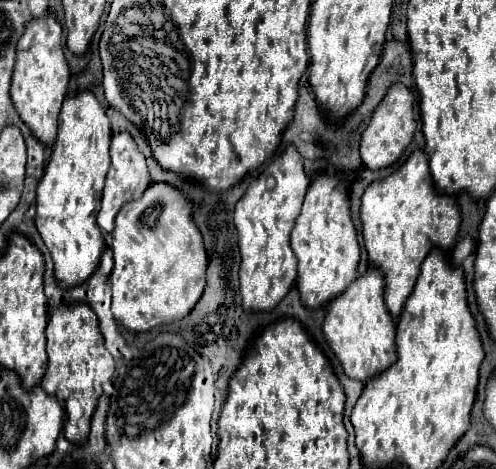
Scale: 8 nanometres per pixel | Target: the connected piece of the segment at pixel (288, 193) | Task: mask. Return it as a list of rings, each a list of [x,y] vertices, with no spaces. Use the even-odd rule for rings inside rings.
[[[289,146],[259,174],[259,178],[255,178],[255,182],[251,182],[245,196],[237,202],[233,222],[237,222],[239,232],[239,290],[245,312],[271,312],[295,284],[297,260],[289,236],[307,188],[309,176],[303,172],[303,160],[295,146]]]

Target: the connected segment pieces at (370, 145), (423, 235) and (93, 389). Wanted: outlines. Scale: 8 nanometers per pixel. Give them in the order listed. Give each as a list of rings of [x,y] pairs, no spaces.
[[[393,84],[393,88],[389,88],[389,92],[385,94],[385,100],[381,100],[381,104],[377,106],[377,112],[373,112],[373,120],[365,128],[361,146],[359,146],[363,164],[369,170],[387,168],[401,158],[407,144],[413,140],[413,132],[415,132],[413,104],[415,104],[415,98],[403,84]]]
[[[415,150],[397,172],[393,172],[385,180],[371,182],[367,186],[367,190],[361,198],[361,222],[363,222],[363,238],[365,238],[369,264],[383,272],[383,276],[385,276],[385,302],[387,302],[387,308],[389,308],[393,320],[397,320],[399,314],[403,312],[405,300],[413,292],[413,286],[417,282],[419,268],[421,268],[421,262],[425,260],[425,256],[433,248],[451,250],[457,244],[457,234],[459,234],[459,224],[461,224],[459,208],[451,196],[439,194],[433,188],[433,182],[429,176],[427,156],[423,150]]]
[[[71,304],[51,310],[47,324],[47,356],[49,366],[41,380],[41,388],[47,394],[57,396],[57,400],[65,408],[65,438],[73,444],[85,444],[89,436],[91,416],[97,408],[99,396],[103,394],[101,386],[113,376],[115,370],[113,356],[103,344],[97,316],[89,306]]]

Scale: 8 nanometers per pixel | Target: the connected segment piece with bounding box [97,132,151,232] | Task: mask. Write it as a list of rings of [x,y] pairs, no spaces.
[[[119,132],[113,136],[111,140],[111,168],[107,174],[107,182],[103,188],[103,200],[101,200],[101,210],[97,214],[97,224],[101,226],[103,232],[111,232],[113,230],[113,220],[115,214],[119,212],[119,208],[125,202],[137,200],[143,196],[143,192],[147,190],[147,186],[151,184],[149,178],[149,168],[145,164],[145,156],[141,154],[139,146],[135,144],[135,140],[129,136],[129,132]]]

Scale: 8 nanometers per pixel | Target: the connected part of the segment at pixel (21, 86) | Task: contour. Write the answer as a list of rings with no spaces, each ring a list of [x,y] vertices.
[[[47,12],[45,16],[35,18],[31,24],[27,24],[25,34],[17,44],[17,64],[11,82],[11,100],[17,114],[33,132],[33,136],[45,146],[53,146],[53,142],[57,140],[57,118],[67,96],[67,88],[69,66],[61,50],[61,24],[57,22],[57,16],[53,12]]]

